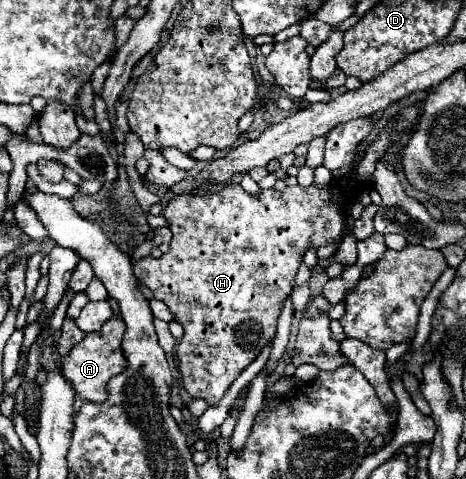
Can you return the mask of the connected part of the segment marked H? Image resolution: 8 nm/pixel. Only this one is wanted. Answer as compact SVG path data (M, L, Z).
M341 180L339 190L345 194L339 204L329 200L329 188L285 188L277 192L273 188L261 190L255 198L239 184L225 184L217 192L207 194L177 194L163 208L163 218L173 234L171 250L161 258L145 256L133 264L133 274L139 284L147 286L157 300L165 302L173 318L185 328L185 336L179 342L177 358L183 376L183 388L193 396L215 406L233 380L257 358L257 354L273 342L277 320L283 310L285 298L291 294L293 278L309 246L325 246L337 242L343 230L345 204L357 200L361 188Z

